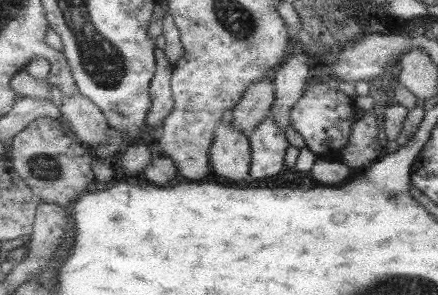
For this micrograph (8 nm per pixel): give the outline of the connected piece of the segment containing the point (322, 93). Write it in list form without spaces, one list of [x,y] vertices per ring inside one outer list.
[[[326,81],[310,83],[301,101],[293,108],[292,121],[315,154],[335,157],[349,143],[353,125],[353,99],[349,107],[349,96],[344,92],[331,89]]]

